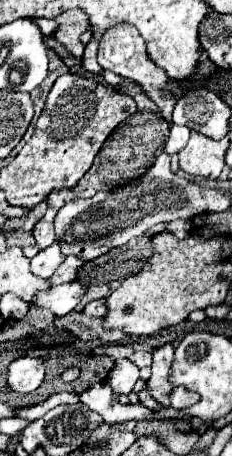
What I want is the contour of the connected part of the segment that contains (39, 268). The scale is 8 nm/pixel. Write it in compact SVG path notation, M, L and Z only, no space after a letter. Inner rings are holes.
M55 242L55 244L51 244L49 248L37 252L37 254L31 258L31 272L33 272L35 276L47 280L63 260L65 260L65 256L61 254L59 244Z

